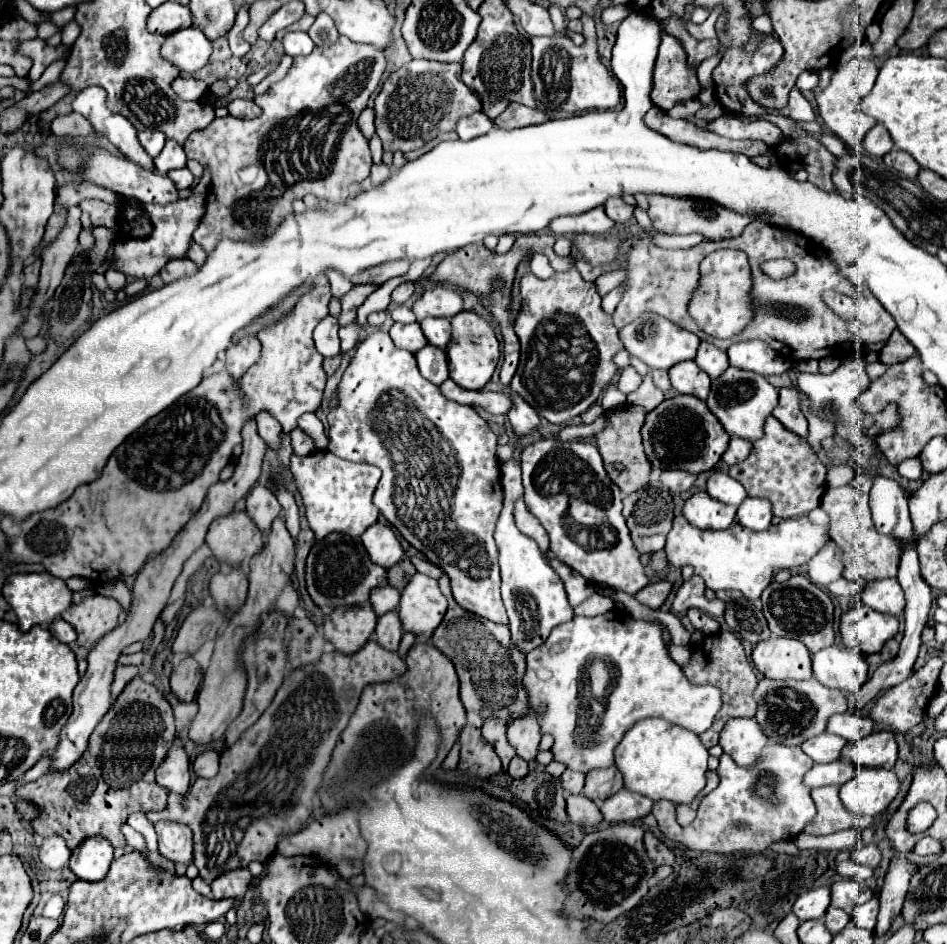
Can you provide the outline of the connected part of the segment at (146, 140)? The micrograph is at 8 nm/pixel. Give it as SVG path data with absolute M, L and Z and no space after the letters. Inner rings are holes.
M138 131L138 141L150 157L156 157L164 147L166 135L162 131Z

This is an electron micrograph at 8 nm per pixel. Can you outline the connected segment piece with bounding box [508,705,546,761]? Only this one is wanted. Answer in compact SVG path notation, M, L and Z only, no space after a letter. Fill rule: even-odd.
M540 705L532 715L520 717L508 725L508 741L510 741L510 745L516 747L518 755L524 761L534 761L540 751L542 733L540 733L538 719L544 715L544 711L546 711L546 707Z

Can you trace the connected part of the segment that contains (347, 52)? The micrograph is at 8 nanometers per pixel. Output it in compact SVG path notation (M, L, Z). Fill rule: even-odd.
M340 37L332 47L314 47L308 57L294 57L286 77L274 83L262 97L256 97L256 103L262 107L260 117L222 117L214 119L204 131L194 131L186 139L184 151L188 159L198 161L212 173L206 213L194 231L194 241L206 251L212 251L222 235L232 239L262 239L280 223L284 213L292 211L296 197L312 193L322 199L346 199L350 185L368 179L372 153L368 139L360 133L358 117L366 109L372 91L378 87L384 67L386 57L382 49L364 47Z

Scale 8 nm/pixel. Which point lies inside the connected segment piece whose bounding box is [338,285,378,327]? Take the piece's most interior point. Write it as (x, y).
(353, 299)

